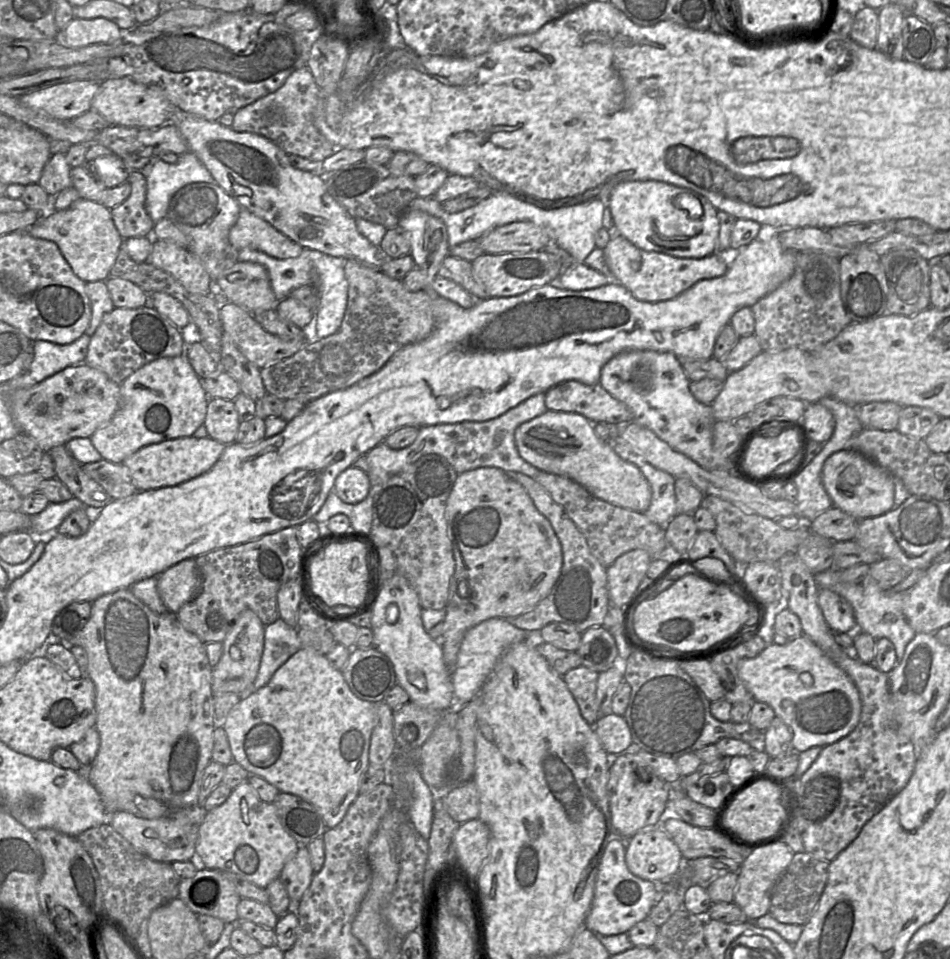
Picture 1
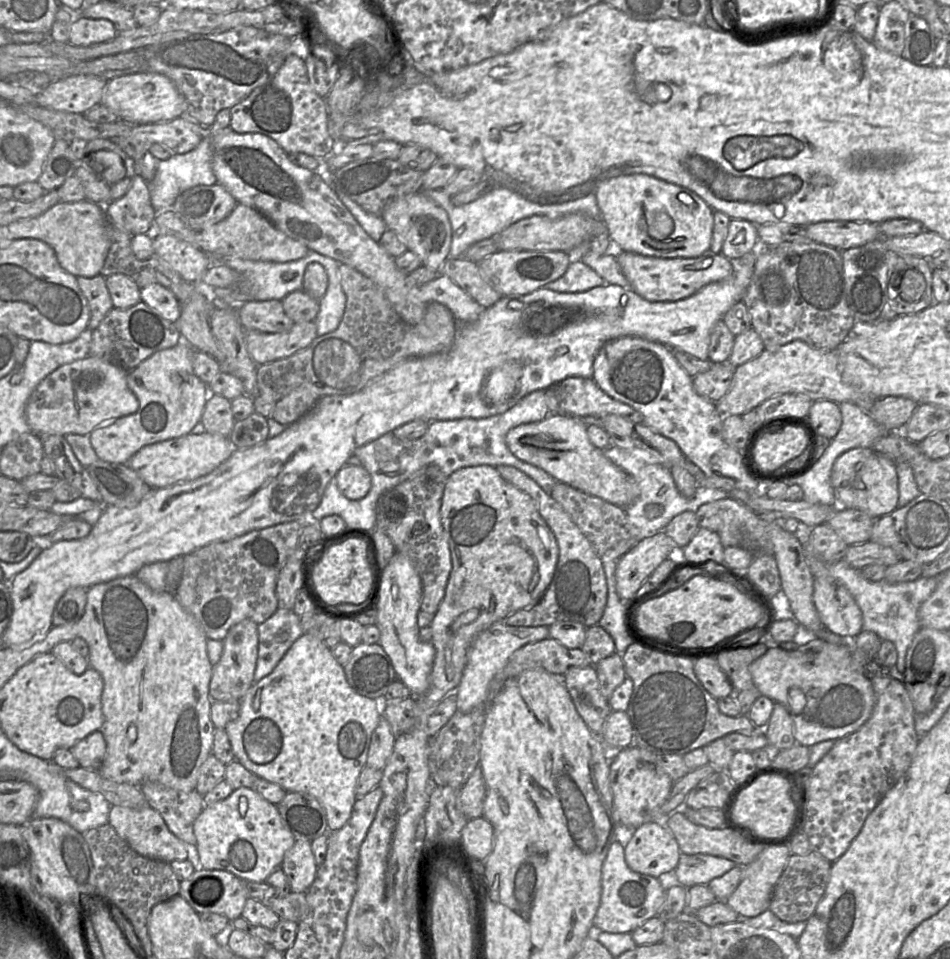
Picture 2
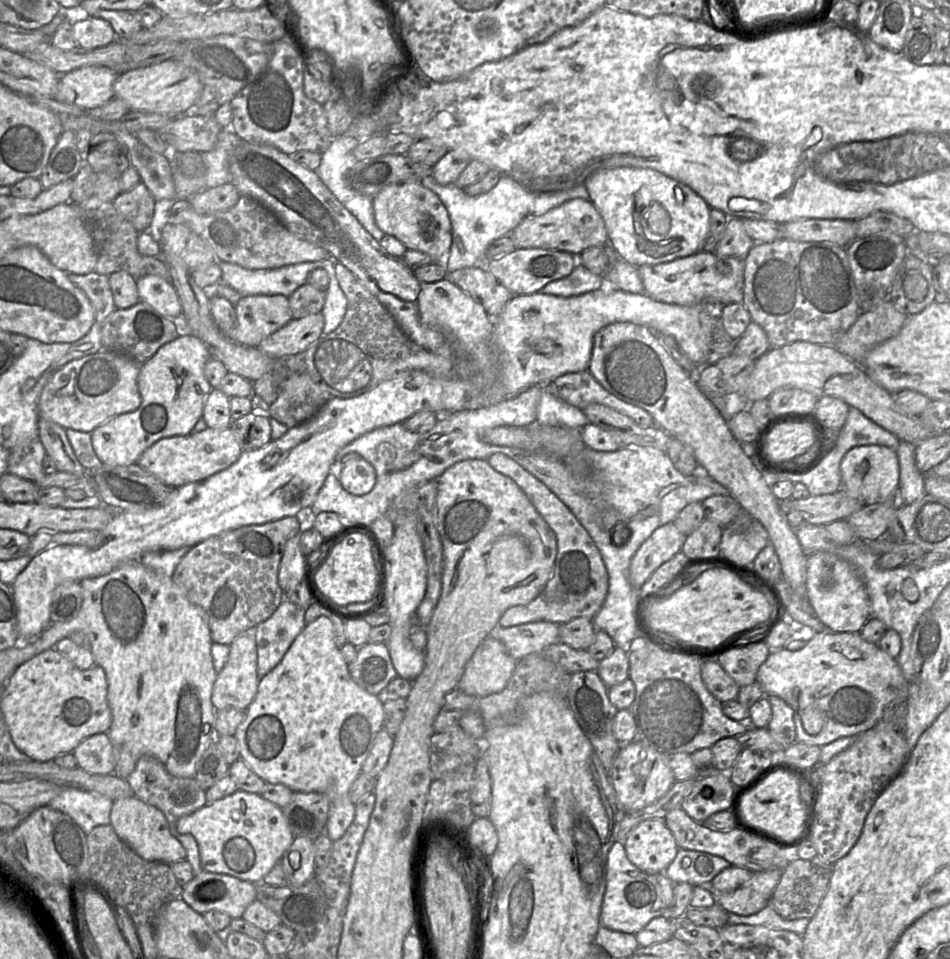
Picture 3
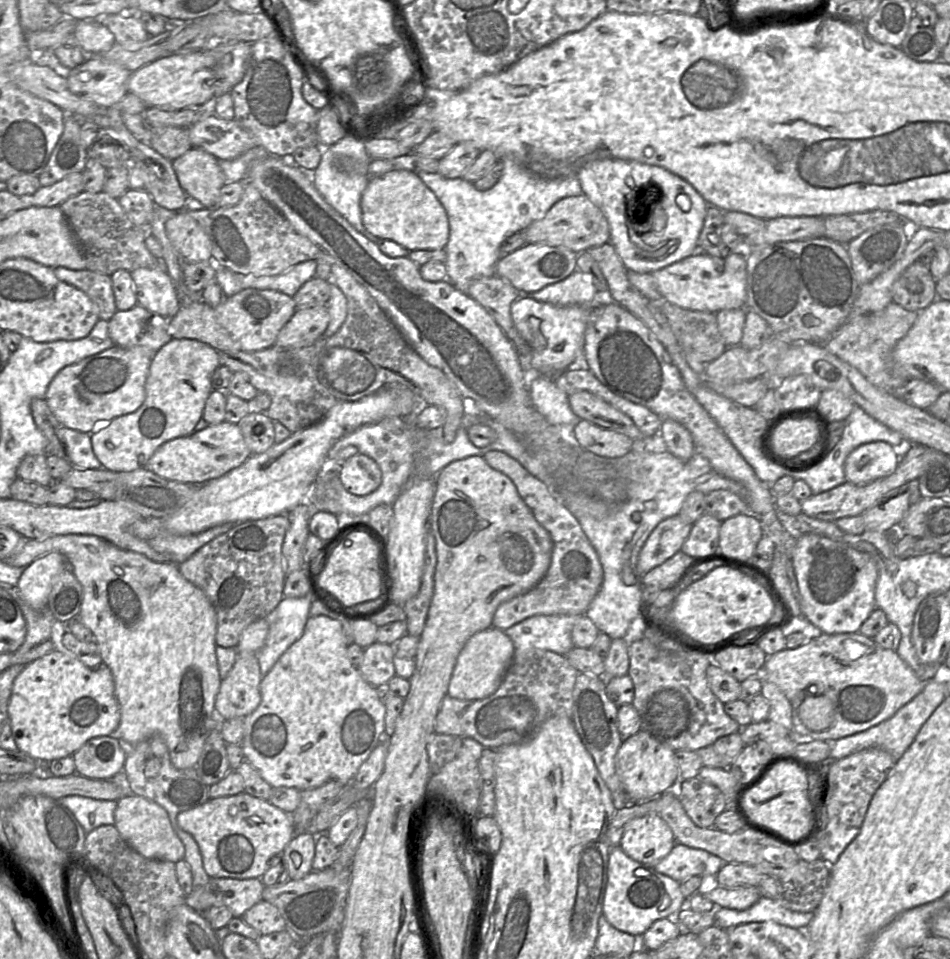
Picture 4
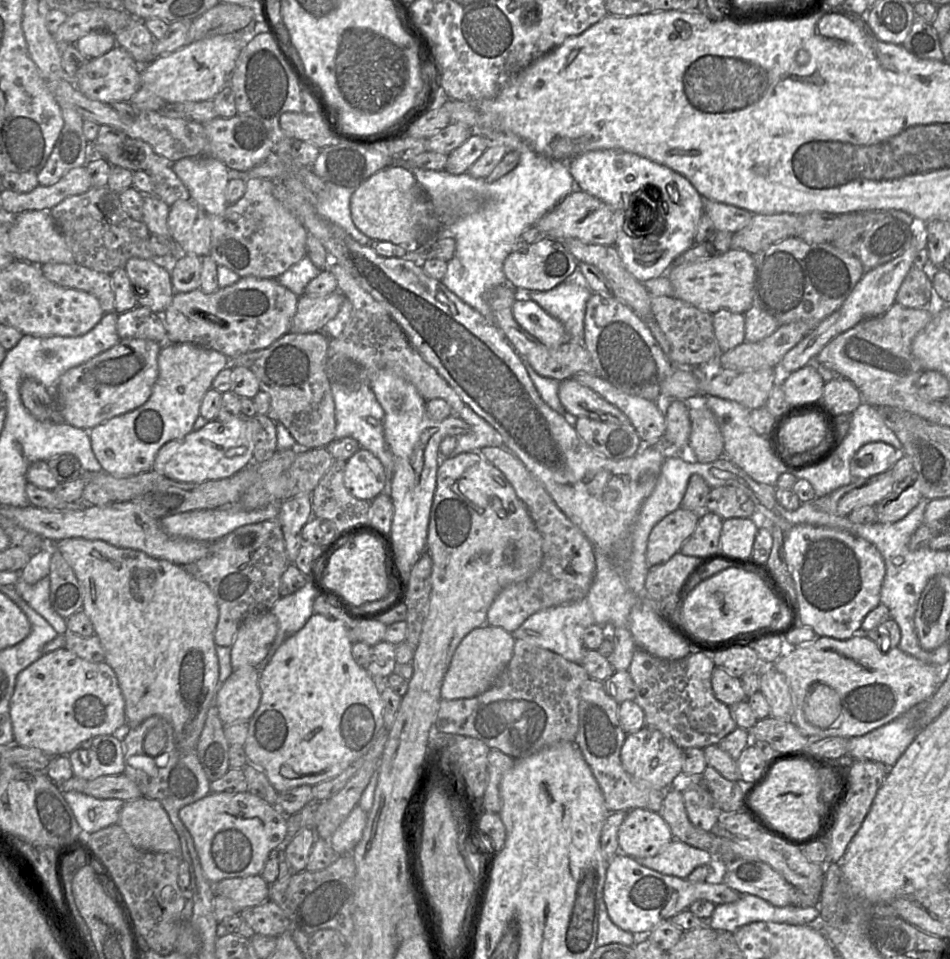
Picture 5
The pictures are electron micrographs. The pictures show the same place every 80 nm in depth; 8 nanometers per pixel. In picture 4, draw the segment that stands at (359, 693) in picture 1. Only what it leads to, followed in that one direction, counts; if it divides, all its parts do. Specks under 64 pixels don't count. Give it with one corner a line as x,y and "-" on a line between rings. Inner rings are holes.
375,642
364,649
364,657
357,667
366,682
378,689
384,689
396,675
394,666
395,647

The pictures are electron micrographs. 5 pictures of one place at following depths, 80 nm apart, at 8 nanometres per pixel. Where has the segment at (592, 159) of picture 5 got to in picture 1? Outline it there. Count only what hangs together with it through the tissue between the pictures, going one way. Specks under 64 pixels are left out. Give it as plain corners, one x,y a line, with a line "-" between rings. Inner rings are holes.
657,180
622,181
605,197
613,220
613,232
642,250
661,252
683,258
703,258
718,250
718,210
695,191

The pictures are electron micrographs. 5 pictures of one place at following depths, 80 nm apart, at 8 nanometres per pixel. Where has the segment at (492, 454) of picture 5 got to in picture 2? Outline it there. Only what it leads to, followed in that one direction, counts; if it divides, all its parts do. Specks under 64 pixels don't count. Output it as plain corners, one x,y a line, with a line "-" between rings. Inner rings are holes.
501,465
495,467
501,476
535,501
538,511
554,533
559,547
559,557
554,577
538,603
509,615
504,622
515,627
547,626
561,621
580,622
587,628
598,625
607,602
607,582
601,558
590,542
549,492
519,469

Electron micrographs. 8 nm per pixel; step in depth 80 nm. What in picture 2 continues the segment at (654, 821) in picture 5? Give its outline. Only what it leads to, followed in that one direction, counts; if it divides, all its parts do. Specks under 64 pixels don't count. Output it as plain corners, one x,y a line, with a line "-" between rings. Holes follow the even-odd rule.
647,822
636,829
631,829
631,837
624,850
625,861
631,870
656,878
674,870
681,855
675,837
663,822

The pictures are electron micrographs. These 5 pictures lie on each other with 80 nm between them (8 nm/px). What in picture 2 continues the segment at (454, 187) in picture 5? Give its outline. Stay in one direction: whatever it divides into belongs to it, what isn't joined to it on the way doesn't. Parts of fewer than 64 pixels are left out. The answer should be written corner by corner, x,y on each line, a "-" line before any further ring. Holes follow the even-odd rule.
498,186
490,193
461,206
455,206
451,202
451,196
447,195
442,189
422,190
422,192
440,205
448,214
452,227
449,258
463,257
464,252
470,245
496,236
511,224
534,215
542,215
550,219
557,219
572,213
583,213
592,218
600,217
600,210
594,192
563,203
539,203
506,187

